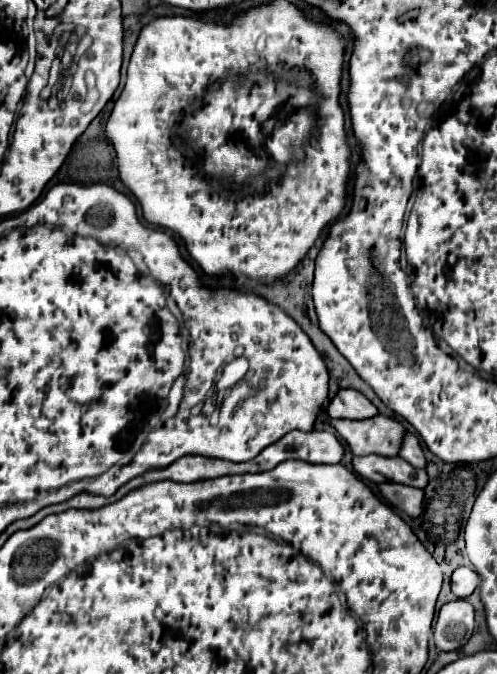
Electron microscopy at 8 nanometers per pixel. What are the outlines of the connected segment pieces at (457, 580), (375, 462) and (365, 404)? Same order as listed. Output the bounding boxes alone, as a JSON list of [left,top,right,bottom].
[[451,567,479,599],[353,455,429,489],[327,389,377,421]]

